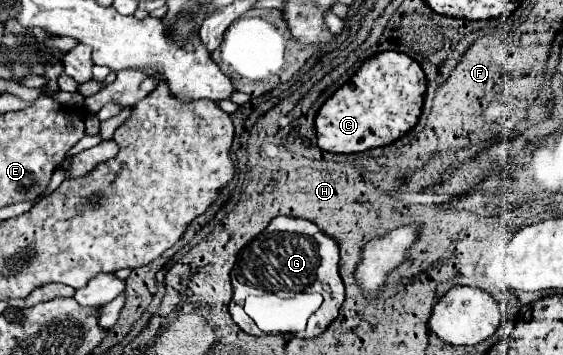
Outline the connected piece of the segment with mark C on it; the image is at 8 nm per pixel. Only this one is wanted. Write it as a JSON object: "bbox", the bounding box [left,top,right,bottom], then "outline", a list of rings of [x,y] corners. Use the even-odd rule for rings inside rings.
{"bbox":[315,52,425,154],"outline":[[[381,52],[365,60],[353,80],[321,106],[315,118],[319,148],[333,154],[355,154],[397,142],[417,124],[425,90],[425,72],[407,54]]]}

